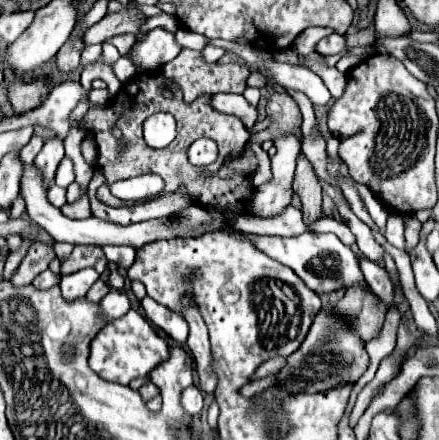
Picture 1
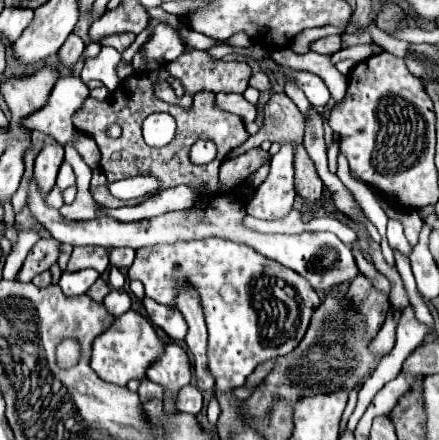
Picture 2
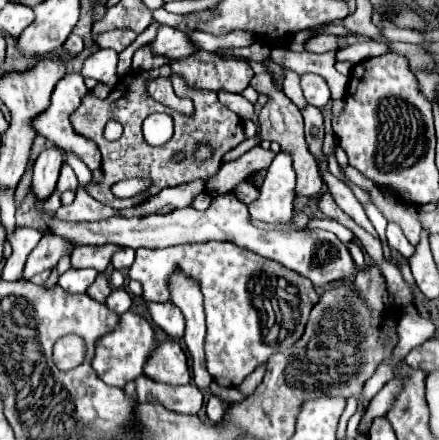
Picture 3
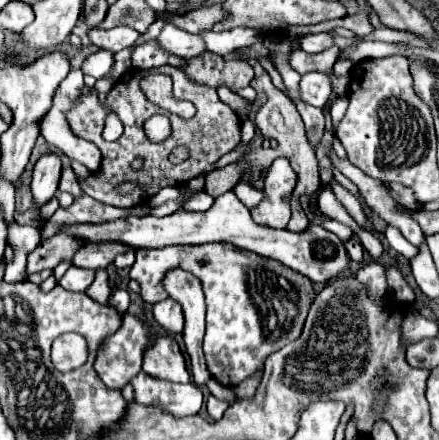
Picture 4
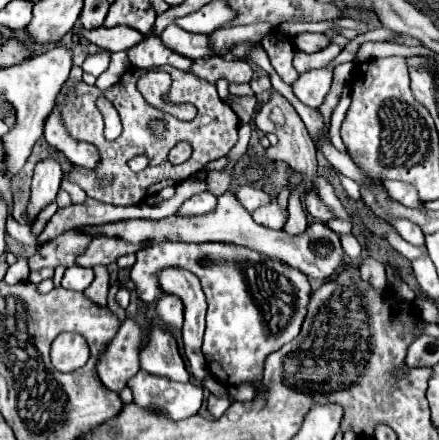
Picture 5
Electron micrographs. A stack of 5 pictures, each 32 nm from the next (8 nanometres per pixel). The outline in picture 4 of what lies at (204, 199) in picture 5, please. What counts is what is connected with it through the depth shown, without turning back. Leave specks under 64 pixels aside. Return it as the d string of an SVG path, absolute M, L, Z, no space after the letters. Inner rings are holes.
M198 192L190 200L184 202L184 210L186 212L206 212L212 208L212 204L214 204L214 196L210 196L208 192Z

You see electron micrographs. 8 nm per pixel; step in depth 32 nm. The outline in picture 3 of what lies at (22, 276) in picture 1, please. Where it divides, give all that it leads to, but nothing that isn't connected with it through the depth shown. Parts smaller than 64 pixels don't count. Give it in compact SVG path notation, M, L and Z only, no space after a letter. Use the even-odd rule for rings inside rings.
M42 236L38 246L28 254L26 268L24 268L24 280L30 280L34 274L52 270L54 264L62 256L70 256L74 250L74 244L70 244L66 238L60 236Z

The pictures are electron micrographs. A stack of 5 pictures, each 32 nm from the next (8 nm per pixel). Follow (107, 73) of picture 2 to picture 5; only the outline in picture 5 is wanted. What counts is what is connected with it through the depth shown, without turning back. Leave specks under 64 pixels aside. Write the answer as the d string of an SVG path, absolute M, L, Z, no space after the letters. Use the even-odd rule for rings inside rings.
M102 50L102 52L98 52L98 54L88 56L88 58L84 60L84 64L82 64L82 70L84 70L84 72L90 72L90 74L94 74L94 76L100 76L100 74L108 68L108 64L110 64L110 52Z

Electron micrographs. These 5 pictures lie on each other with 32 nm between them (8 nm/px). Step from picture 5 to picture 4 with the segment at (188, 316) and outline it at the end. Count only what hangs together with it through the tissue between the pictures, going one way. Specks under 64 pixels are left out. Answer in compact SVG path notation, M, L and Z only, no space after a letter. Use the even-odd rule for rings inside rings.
M174 268L164 274L164 290L170 298L180 302L184 310L184 344L186 354L190 358L190 372L194 382L202 388L210 380L210 372L206 368L204 352L202 352L202 338L204 338L204 316L206 316L206 302L200 280L182 268Z

